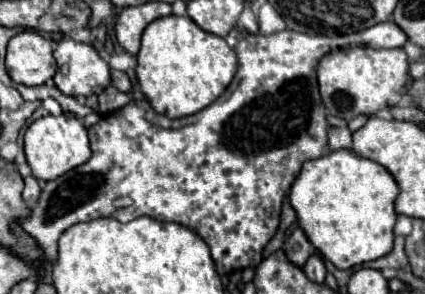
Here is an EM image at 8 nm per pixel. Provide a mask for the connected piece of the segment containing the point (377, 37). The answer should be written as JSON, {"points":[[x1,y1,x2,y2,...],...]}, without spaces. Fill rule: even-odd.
{"points":[[393,21,379,23,353,35,337,37,307,35,291,29,273,35,247,35,235,47,239,69,231,85,203,111,183,119,169,119,155,113,147,101,131,99,123,109,103,115,97,125,89,127,93,151,91,159,49,181,43,187,37,205,33,207,33,215,21,225,43,249,43,261,47,265,55,263,57,259,59,235,79,221,115,215,125,223,133,221,135,217,149,215,157,221,181,223,199,233,199,237,211,249,211,257,219,275,225,275,231,269,243,271,247,267,257,267,257,263,263,259,263,249,279,229,283,199,291,191,291,185,295,183,303,163,321,157,321,149,327,143,329,125,317,85,317,65,321,57,337,49,395,49,403,47,405,43,407,35]]}

